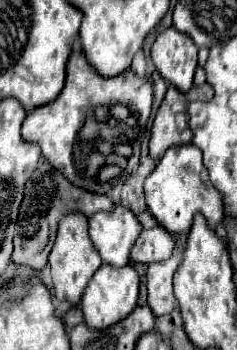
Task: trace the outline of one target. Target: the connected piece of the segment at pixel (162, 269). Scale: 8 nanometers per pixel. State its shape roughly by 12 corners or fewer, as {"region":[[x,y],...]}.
{"region":[[182,257],[148,267],[148,305],[156,317],[176,307],[172,289]]}

